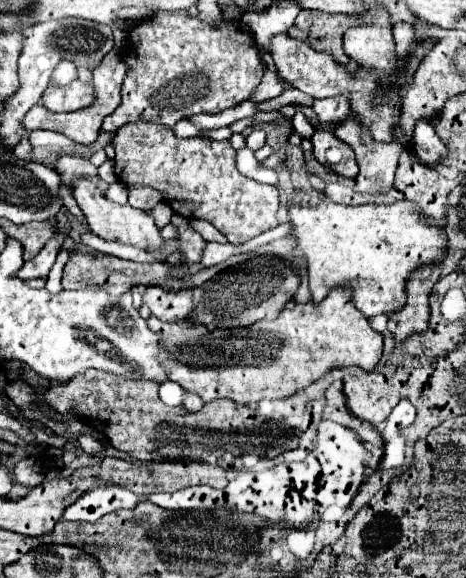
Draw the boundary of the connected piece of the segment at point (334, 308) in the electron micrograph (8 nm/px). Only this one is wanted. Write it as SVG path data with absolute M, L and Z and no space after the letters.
M334 289L322 303L290 303L278 319L258 321L250 327L240 327L236 331L214 331L210 333L202 325L190 323L162 323L156 317L148 317L148 327L162 337L164 353L162 363L168 371L168 379L176 381L184 391L198 393L202 401L214 401L228 397L242 405L254 405L262 399L286 399L294 393L306 389L314 381L322 379L328 371L338 367L356 365L364 371L372 371L382 357L382 335L374 331L368 323L368 317L362 315L354 303L350 289Z

